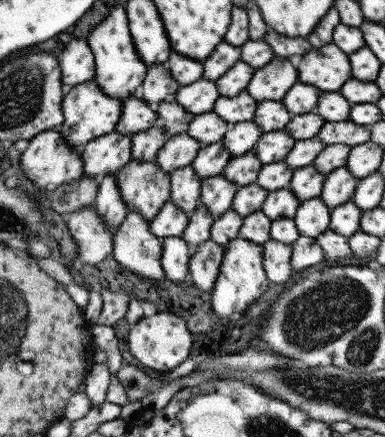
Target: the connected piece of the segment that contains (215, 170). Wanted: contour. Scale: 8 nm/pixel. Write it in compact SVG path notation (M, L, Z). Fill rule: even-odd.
M222 142L208 146L201 145L190 166L198 180L210 179L219 176L230 159L229 152Z

